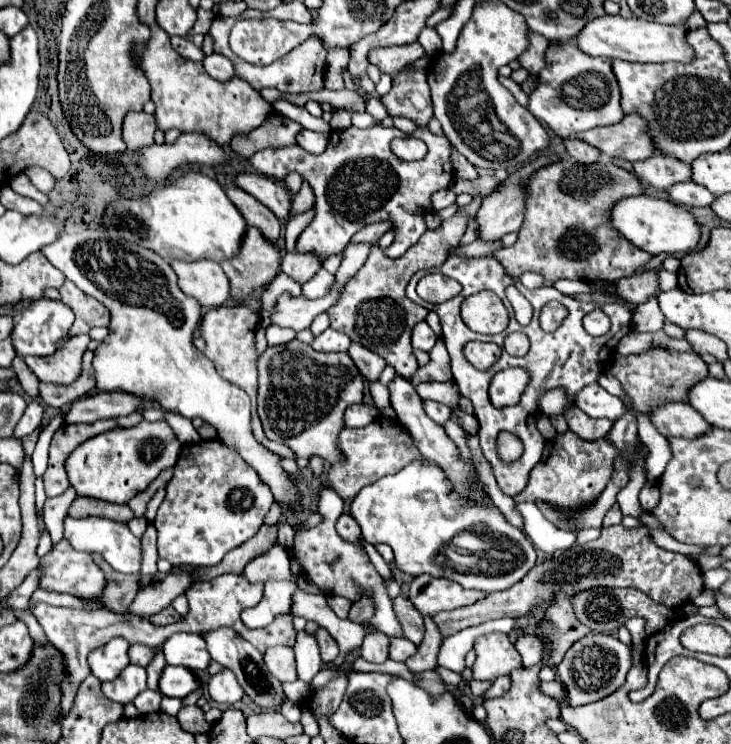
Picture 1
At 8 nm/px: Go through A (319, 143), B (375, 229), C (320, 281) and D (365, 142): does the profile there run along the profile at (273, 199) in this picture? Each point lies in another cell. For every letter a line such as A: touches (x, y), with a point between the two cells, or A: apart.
A: apart
B: apart
C: apart
D: touches (268, 176)

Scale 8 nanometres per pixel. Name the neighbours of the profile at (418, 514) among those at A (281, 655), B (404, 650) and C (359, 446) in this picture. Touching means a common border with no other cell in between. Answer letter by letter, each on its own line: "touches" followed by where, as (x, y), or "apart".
A: apart
B: apart
C: touches (387, 475)

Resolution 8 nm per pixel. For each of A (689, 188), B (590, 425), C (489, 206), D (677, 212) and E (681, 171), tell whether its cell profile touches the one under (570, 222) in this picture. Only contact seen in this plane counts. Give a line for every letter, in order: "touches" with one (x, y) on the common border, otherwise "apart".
A: apart
B: apart
C: touches (528, 192)
D: touches (619, 231)
E: touches (640, 180)

